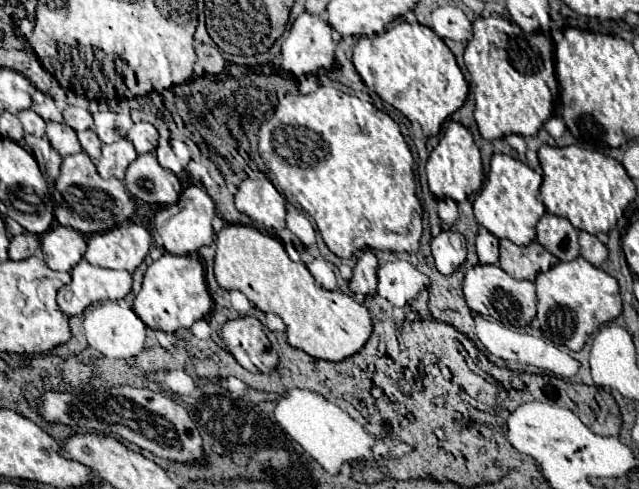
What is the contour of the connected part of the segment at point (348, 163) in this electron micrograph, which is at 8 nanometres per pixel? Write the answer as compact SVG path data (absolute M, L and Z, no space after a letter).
M318 87L314 93L308 95L286 95L280 99L280 103L274 108L274 113L270 119L260 127L258 131L258 149L260 149L260 157L266 163L266 167L270 169L270 173L276 177L276 187L280 193L284 193L284 197L296 207L302 209L306 215L310 215L324 239L324 243L328 245L328 249L342 257L342 259L350 259L354 255L354 251L362 251L362 249L378 249L378 251L396 251L396 253L416 253L418 251L418 241L422 235L422 205L416 197L416 181L412 167L414 167L414 159L412 153L400 133L400 127L392 121L390 115L386 115L384 111L376 109L372 103L364 103L360 101L356 95L348 95L342 93L338 89L332 87Z

